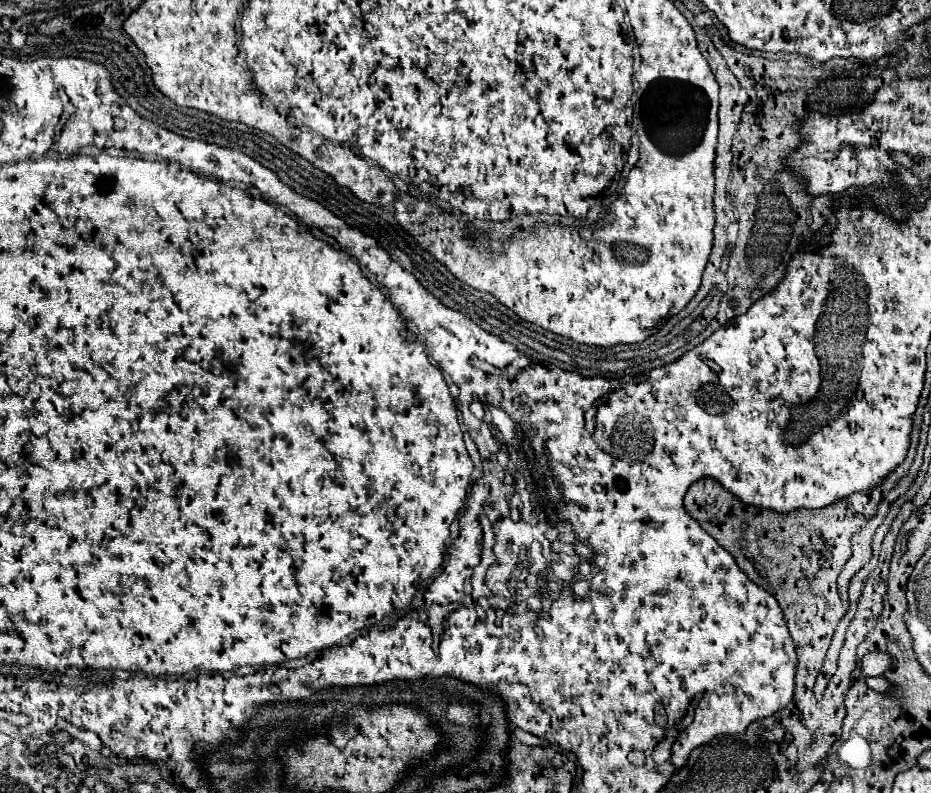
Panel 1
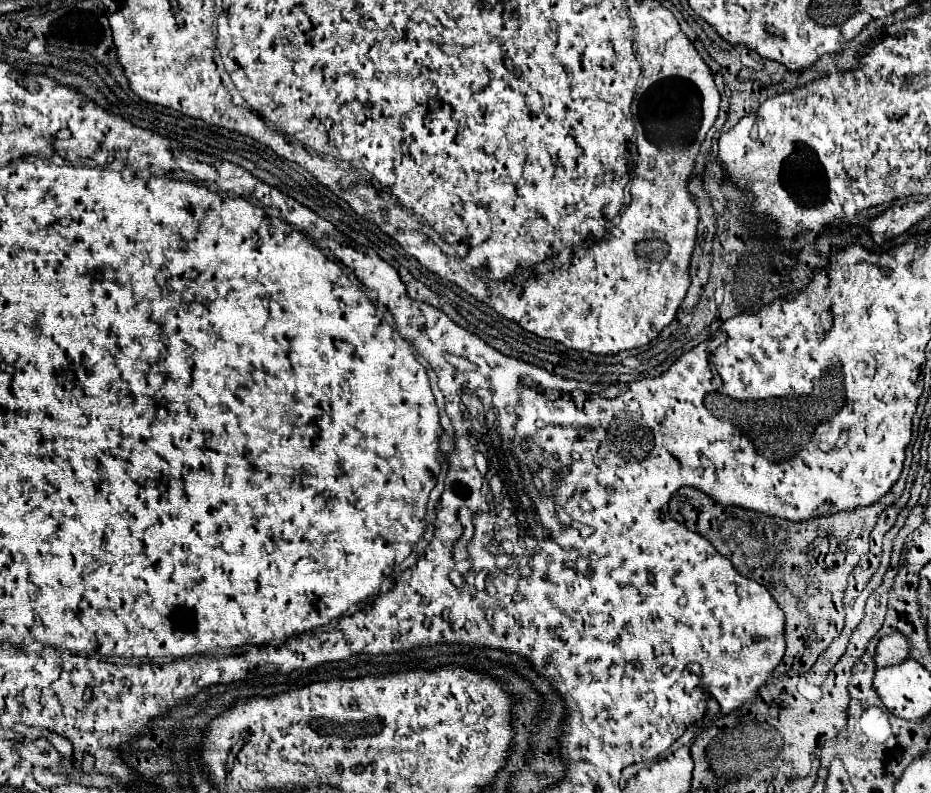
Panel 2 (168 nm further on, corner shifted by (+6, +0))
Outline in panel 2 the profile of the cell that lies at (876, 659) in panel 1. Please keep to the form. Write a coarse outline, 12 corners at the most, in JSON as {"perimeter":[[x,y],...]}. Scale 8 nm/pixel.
{"perimeter":[[902,634],[884,636],[876,646],[878,668],[906,660],[908,642]]}

